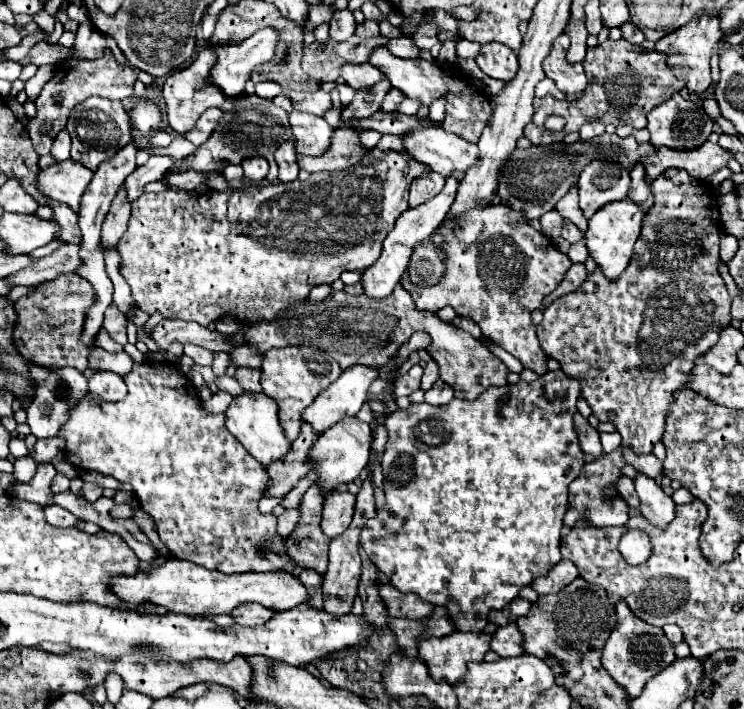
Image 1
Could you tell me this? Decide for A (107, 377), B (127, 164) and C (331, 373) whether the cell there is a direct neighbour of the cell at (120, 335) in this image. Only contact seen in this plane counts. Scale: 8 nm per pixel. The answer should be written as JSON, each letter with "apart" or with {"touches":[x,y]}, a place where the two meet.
{"A":"apart","B":{"touches":[104,313]},"C":"apart"}

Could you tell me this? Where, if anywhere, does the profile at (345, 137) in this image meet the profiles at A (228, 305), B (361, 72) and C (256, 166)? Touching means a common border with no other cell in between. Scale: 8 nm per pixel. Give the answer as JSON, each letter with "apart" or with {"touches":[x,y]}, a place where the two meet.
{"A":{"touches":[349,168]},"B":"apart","C":"apart"}

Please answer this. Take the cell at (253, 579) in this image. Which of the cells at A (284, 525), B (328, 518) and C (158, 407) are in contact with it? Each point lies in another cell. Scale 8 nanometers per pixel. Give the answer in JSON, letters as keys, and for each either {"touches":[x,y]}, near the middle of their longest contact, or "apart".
{"A":"apart","B":"apart","C":{"touches":[222,571]}}

